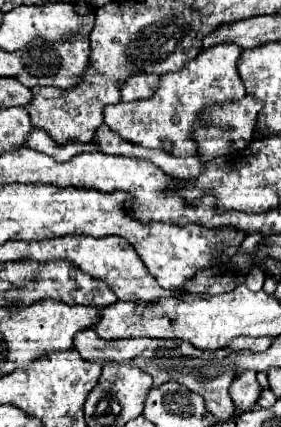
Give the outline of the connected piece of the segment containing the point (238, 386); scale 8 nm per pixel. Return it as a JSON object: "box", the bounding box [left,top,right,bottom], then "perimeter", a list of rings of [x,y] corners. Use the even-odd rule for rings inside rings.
{"box":[232,372,262,410],"perimeter":[[[244,372],[236,382],[232,382],[232,400],[236,408],[240,410],[250,410],[262,394],[262,388],[256,380],[256,372]]]}

